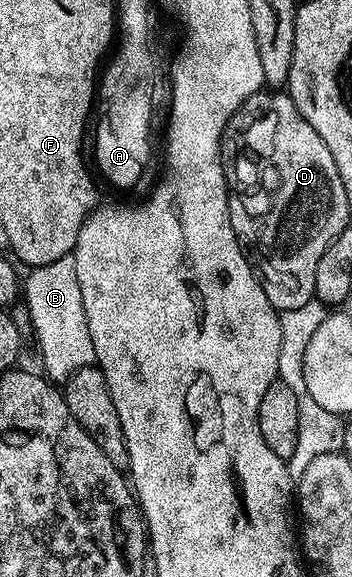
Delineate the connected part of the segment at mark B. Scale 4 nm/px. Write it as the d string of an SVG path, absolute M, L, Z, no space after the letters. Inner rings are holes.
M74 256L54 259L54 263L35 266L32 273L22 281L22 299L28 303L26 312L32 331L36 331L36 343L40 347L40 357L44 360L43 376L53 383L63 383L87 365L96 365L94 355L94 339L90 339L90 331L86 327L86 307L82 307L82 287L78 287L78 267L74 267Z

